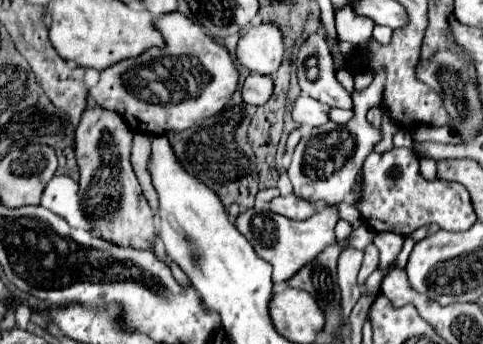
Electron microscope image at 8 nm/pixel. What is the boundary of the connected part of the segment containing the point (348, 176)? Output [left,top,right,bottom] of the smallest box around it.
[287,69,385,205]

